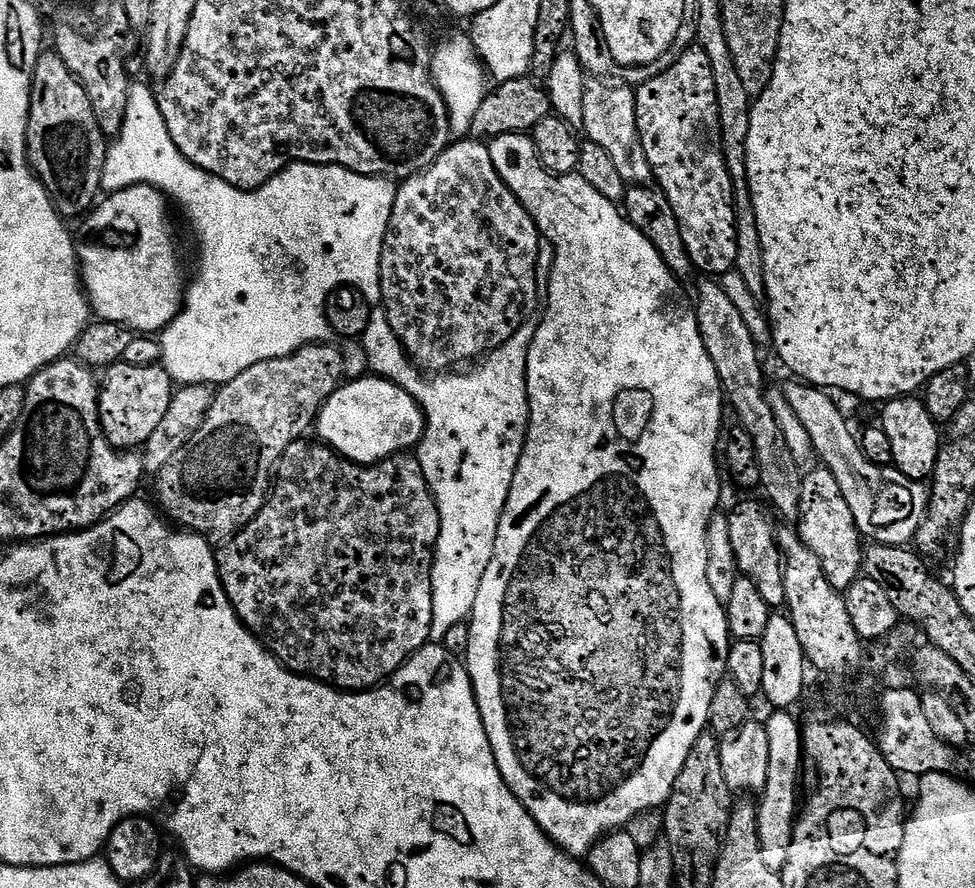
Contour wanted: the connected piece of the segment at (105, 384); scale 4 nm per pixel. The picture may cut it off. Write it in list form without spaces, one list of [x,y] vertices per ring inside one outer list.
[[[128,363],[111,365],[103,373],[100,384],[101,426],[107,439],[119,450],[136,450],[144,446],[161,425],[174,395],[172,378],[159,363]]]

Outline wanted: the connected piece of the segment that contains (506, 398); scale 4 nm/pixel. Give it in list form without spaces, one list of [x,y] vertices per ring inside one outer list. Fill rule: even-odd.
[[[382,306],[372,308],[372,317],[366,326],[362,337],[362,347],[364,356],[368,359],[369,369],[382,380],[389,380],[391,384],[397,384],[402,390],[406,390],[420,404],[420,409],[424,411],[425,425],[424,436],[420,439],[418,445],[418,455],[420,465],[426,474],[426,482],[432,487],[432,497],[436,500],[436,505],[440,507],[440,537],[436,543],[436,554],[432,557],[432,589],[434,590],[434,622],[432,627],[437,637],[444,636],[451,630],[455,624],[460,624],[468,615],[473,615],[478,590],[482,586],[482,578],[490,566],[490,558],[494,558],[496,549],[496,539],[498,538],[498,526],[506,506],[506,498],[510,494],[510,486],[514,482],[514,474],[518,470],[520,455],[524,449],[528,438],[528,419],[530,418],[530,393],[528,390],[528,352],[532,349],[532,339],[536,333],[536,324],[529,322],[523,324],[511,338],[502,346],[498,346],[494,351],[489,352],[483,357],[482,363],[473,372],[464,372],[468,370],[449,370],[443,374],[426,374],[423,368],[417,366],[415,360],[408,355],[403,342],[394,334],[394,326],[390,326],[388,311]]]

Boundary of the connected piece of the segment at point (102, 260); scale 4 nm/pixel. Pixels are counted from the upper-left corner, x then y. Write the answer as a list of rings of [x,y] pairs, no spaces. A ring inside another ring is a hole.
[[[135,184],[129,188],[123,188],[117,192],[105,195],[105,200],[100,205],[93,207],[87,213],[88,228],[92,233],[88,240],[80,240],[78,244],[78,259],[80,261],[80,275],[84,282],[84,290],[88,293],[88,302],[92,305],[92,311],[100,320],[105,320],[111,324],[118,324],[121,328],[127,328],[133,333],[155,332],[160,334],[167,327],[176,315],[179,314],[184,305],[186,278],[184,280],[184,268],[180,265],[180,252],[176,249],[176,236],[172,233],[172,220],[168,217],[169,197],[165,196],[158,188],[152,188],[149,184]]]

